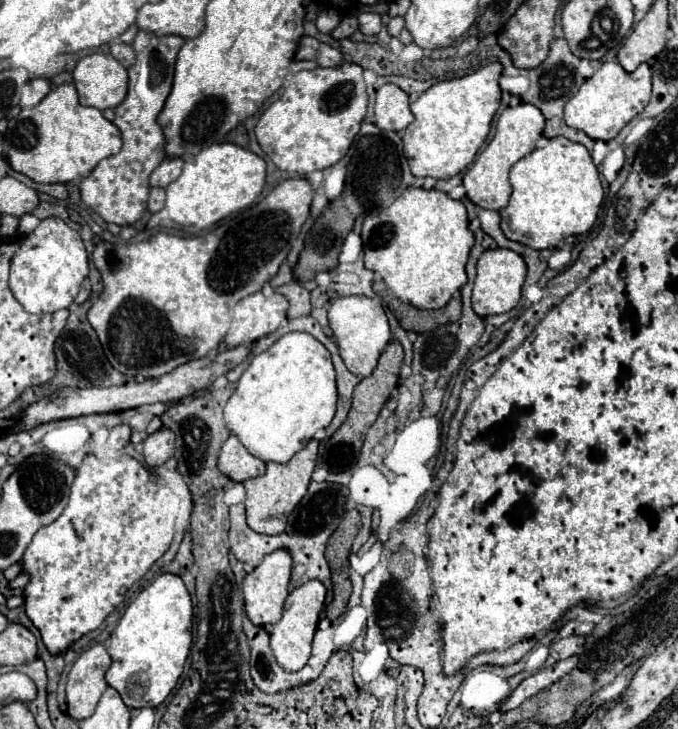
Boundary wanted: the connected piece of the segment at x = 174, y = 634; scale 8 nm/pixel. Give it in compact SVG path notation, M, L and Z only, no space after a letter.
M170 573L156 577L124 611L110 637L112 665L106 671L106 683L120 693L130 709L156 707L175 689L192 646L193 612L182 579Z

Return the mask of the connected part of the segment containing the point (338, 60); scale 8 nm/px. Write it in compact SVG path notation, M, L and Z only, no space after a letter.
M322 45L318 63L320 63L320 67L338 67L338 65L344 63L344 55L330 45Z

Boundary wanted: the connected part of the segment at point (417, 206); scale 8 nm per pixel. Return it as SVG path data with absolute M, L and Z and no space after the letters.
M404 189L404 193L392 205L364 219L360 237L364 243L364 267L378 273L398 299L418 309L441 309L450 301L452 293L458 292L466 283L464 265L474 245L474 235L468 229L466 207L462 205L462 201L456 201L438 189Z

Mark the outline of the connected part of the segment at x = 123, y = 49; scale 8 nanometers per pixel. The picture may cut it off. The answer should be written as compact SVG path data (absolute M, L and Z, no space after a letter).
M114 43L110 45L110 53L124 65L124 67L132 67L136 61L136 53L132 49L132 45L126 43Z

